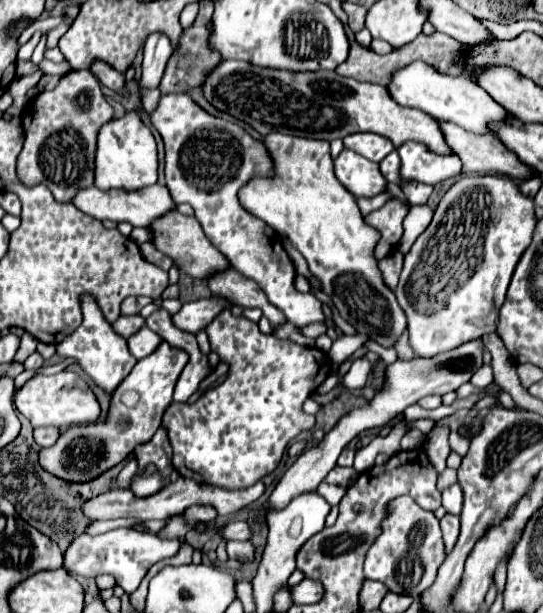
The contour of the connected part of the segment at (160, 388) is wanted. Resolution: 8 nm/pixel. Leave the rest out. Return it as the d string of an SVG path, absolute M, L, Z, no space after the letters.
M163 341L153 351L153 355L137 361L129 377L125 377L125 381L117 385L111 395L111 405L105 421L67 427L53 447L39 451L39 465L47 473L73 483L93 481L101 473L119 465L135 451L137 445L151 441L151 437L159 429L161 417L173 401L173 387L179 379L179 373L183 371L183 365L187 365L187 353L183 353L181 349L171 349Z

